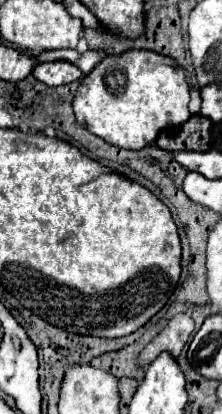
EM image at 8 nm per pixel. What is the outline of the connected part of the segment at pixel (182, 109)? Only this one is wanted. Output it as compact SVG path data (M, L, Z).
M128 50L106 56L86 74L74 96L74 114L78 124L108 144L140 150L162 130L184 124L190 118L188 102L190 88L176 60L152 50Z

